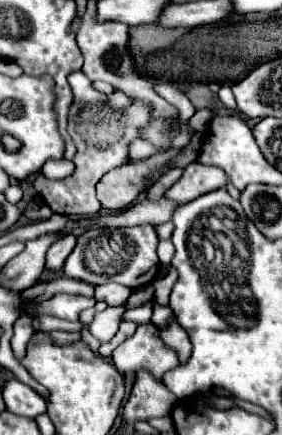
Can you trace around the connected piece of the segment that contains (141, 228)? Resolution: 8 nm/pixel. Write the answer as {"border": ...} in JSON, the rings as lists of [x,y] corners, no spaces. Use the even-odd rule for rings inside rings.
{"border":[[[135,225],[135,227],[105,227],[105,229],[89,229],[79,235],[75,249],[67,257],[63,265],[63,273],[73,279],[87,281],[91,285],[103,283],[121,283],[125,287],[137,289],[149,285],[159,271],[157,259],[157,233],[153,225]]]}

